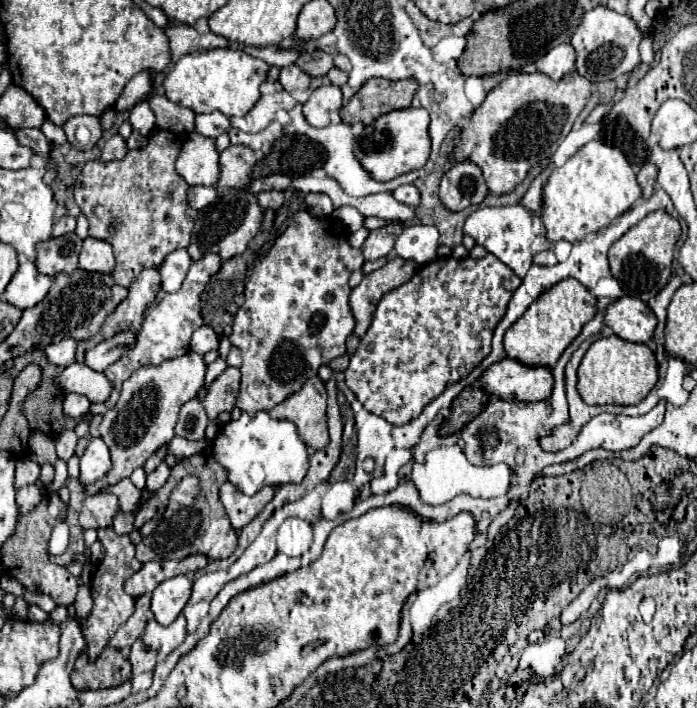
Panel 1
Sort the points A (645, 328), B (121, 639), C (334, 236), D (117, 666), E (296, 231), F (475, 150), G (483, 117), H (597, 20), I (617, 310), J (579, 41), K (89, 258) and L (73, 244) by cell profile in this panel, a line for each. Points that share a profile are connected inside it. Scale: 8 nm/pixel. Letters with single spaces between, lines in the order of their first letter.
A I
B
C E
D
F G
H J
K
L

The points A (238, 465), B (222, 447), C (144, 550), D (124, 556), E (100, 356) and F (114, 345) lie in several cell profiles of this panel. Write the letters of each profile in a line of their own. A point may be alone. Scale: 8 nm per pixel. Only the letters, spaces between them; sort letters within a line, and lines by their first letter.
A B
C
D
E F

